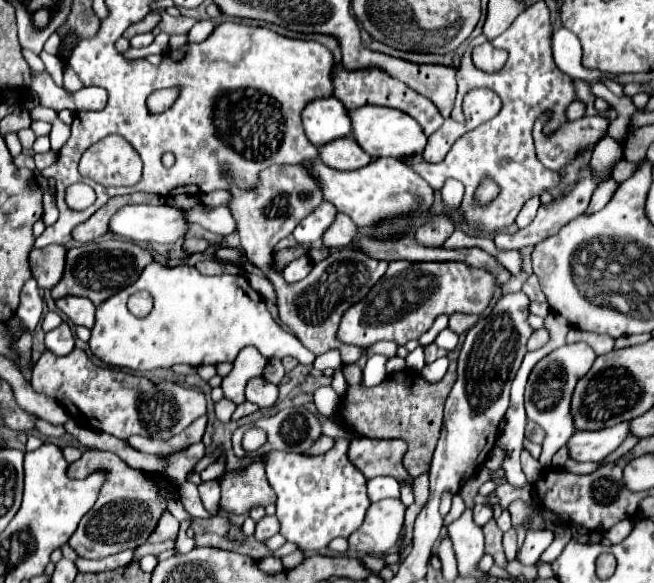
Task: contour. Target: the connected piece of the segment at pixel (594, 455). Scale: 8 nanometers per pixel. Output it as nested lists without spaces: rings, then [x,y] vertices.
[[[629,422],[593,432],[575,432],[569,438],[569,456],[577,462],[599,462],[609,456],[631,434]]]

